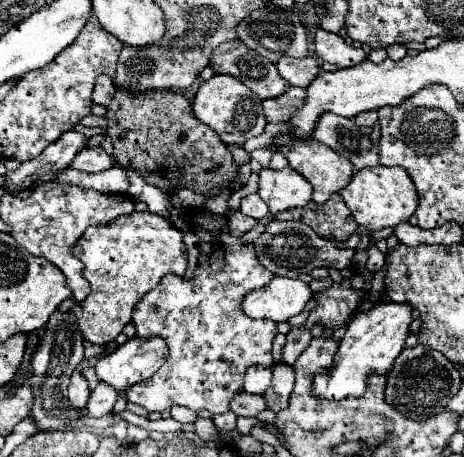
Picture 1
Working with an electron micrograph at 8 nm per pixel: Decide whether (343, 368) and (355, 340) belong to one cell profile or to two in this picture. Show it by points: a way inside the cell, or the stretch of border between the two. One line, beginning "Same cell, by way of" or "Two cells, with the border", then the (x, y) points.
Same cell, by way of (347, 363)

